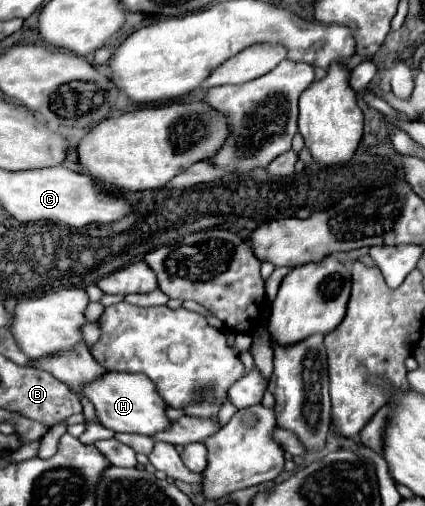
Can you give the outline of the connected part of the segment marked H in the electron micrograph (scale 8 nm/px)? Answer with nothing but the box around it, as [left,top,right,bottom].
[83,372,171,436]

